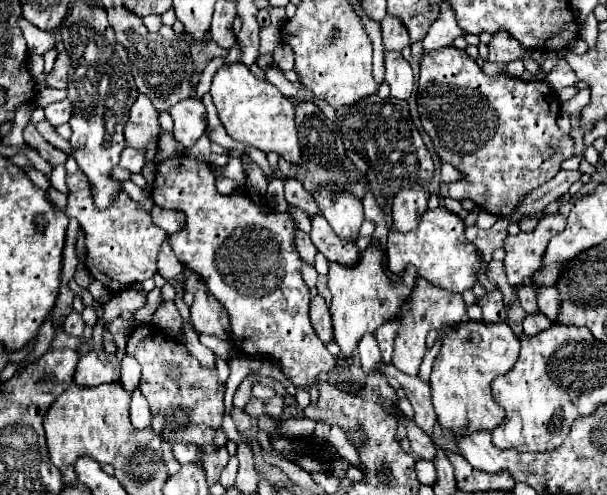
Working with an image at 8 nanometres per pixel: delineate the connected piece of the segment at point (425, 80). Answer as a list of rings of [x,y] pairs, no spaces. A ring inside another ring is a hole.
[[[449,44],[423,52],[419,94],[435,94],[417,96],[423,130],[429,134],[435,152],[443,162],[467,174],[459,186],[443,186],[441,196],[469,198],[485,212],[511,216],[531,190],[561,170],[563,160],[573,158],[573,138],[557,126],[561,106],[557,110],[557,96],[545,80],[523,82],[507,74],[487,76],[465,50]],[[553,146],[559,148],[557,154],[549,154]]]

